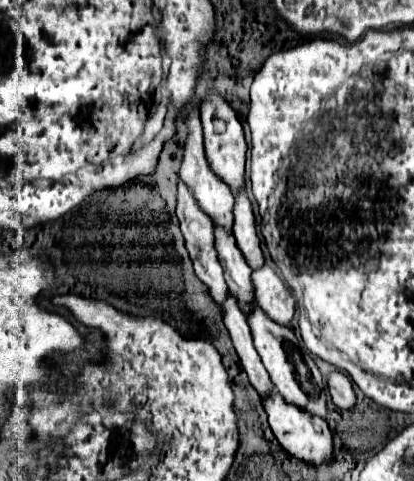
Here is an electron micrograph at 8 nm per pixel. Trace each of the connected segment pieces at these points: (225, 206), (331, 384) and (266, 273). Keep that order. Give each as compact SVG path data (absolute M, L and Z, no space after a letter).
M191 107L185 113L185 125L187 125L187 139L185 139L185 153L183 153L183 163L181 163L181 171L179 177L185 179L185 183L189 183L193 195L197 195L197 201L201 203L201 209L217 223L223 227L233 225L233 195L229 185L225 185L219 175L213 173L213 169L209 167L209 161L205 157L205 147L203 147L203 129L201 129L201 121L199 121L199 109Z
M331 371L327 377L327 391L331 399L341 409L351 409L355 405L355 393L351 389L351 381L343 371Z
M269 265L259 267L251 275L255 285L255 299L261 309L281 325L289 325L295 313L295 297L289 285Z

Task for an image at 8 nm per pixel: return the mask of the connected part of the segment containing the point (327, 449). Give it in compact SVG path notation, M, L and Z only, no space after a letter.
M277 389L263 395L263 407L269 415L269 425L273 429L273 435L277 437L277 441L281 443L281 447L285 451L293 453L295 457L299 457L303 461L315 463L315 465L319 465L331 457L331 431L329 431L325 419L311 415L309 411L305 411L293 403L287 403Z

